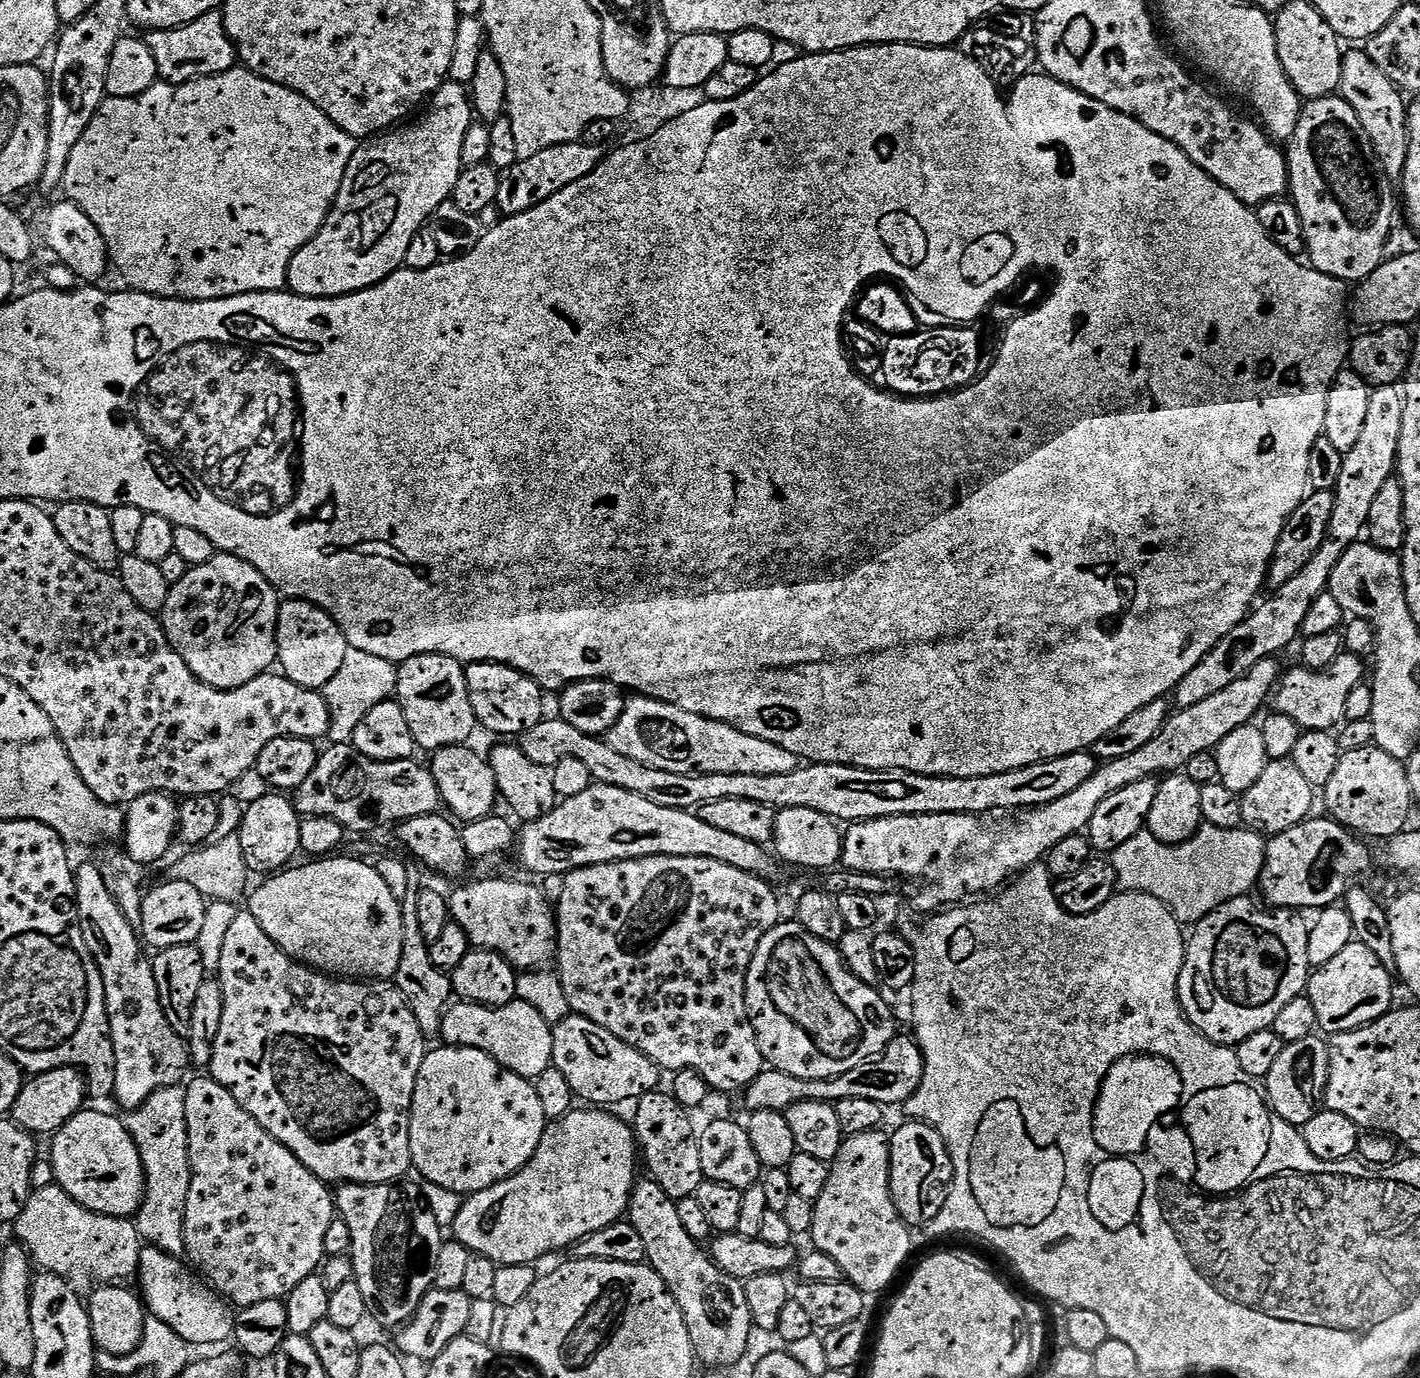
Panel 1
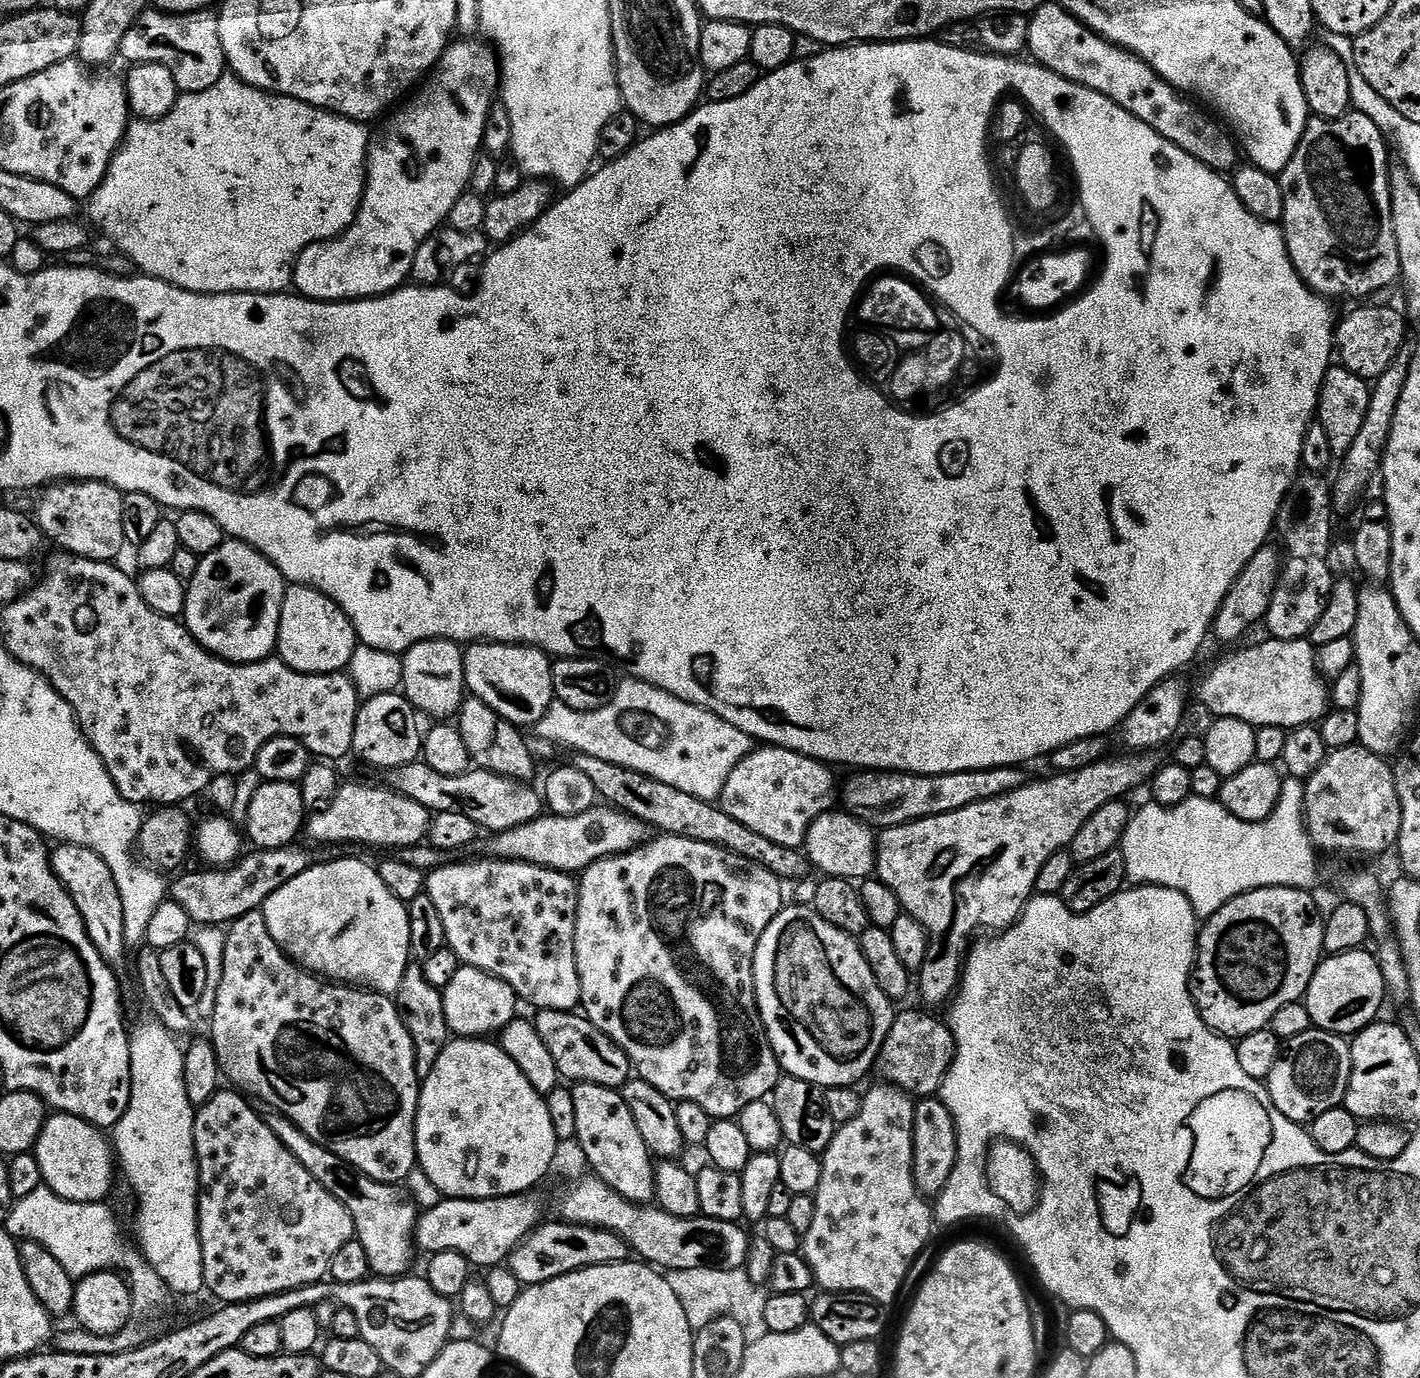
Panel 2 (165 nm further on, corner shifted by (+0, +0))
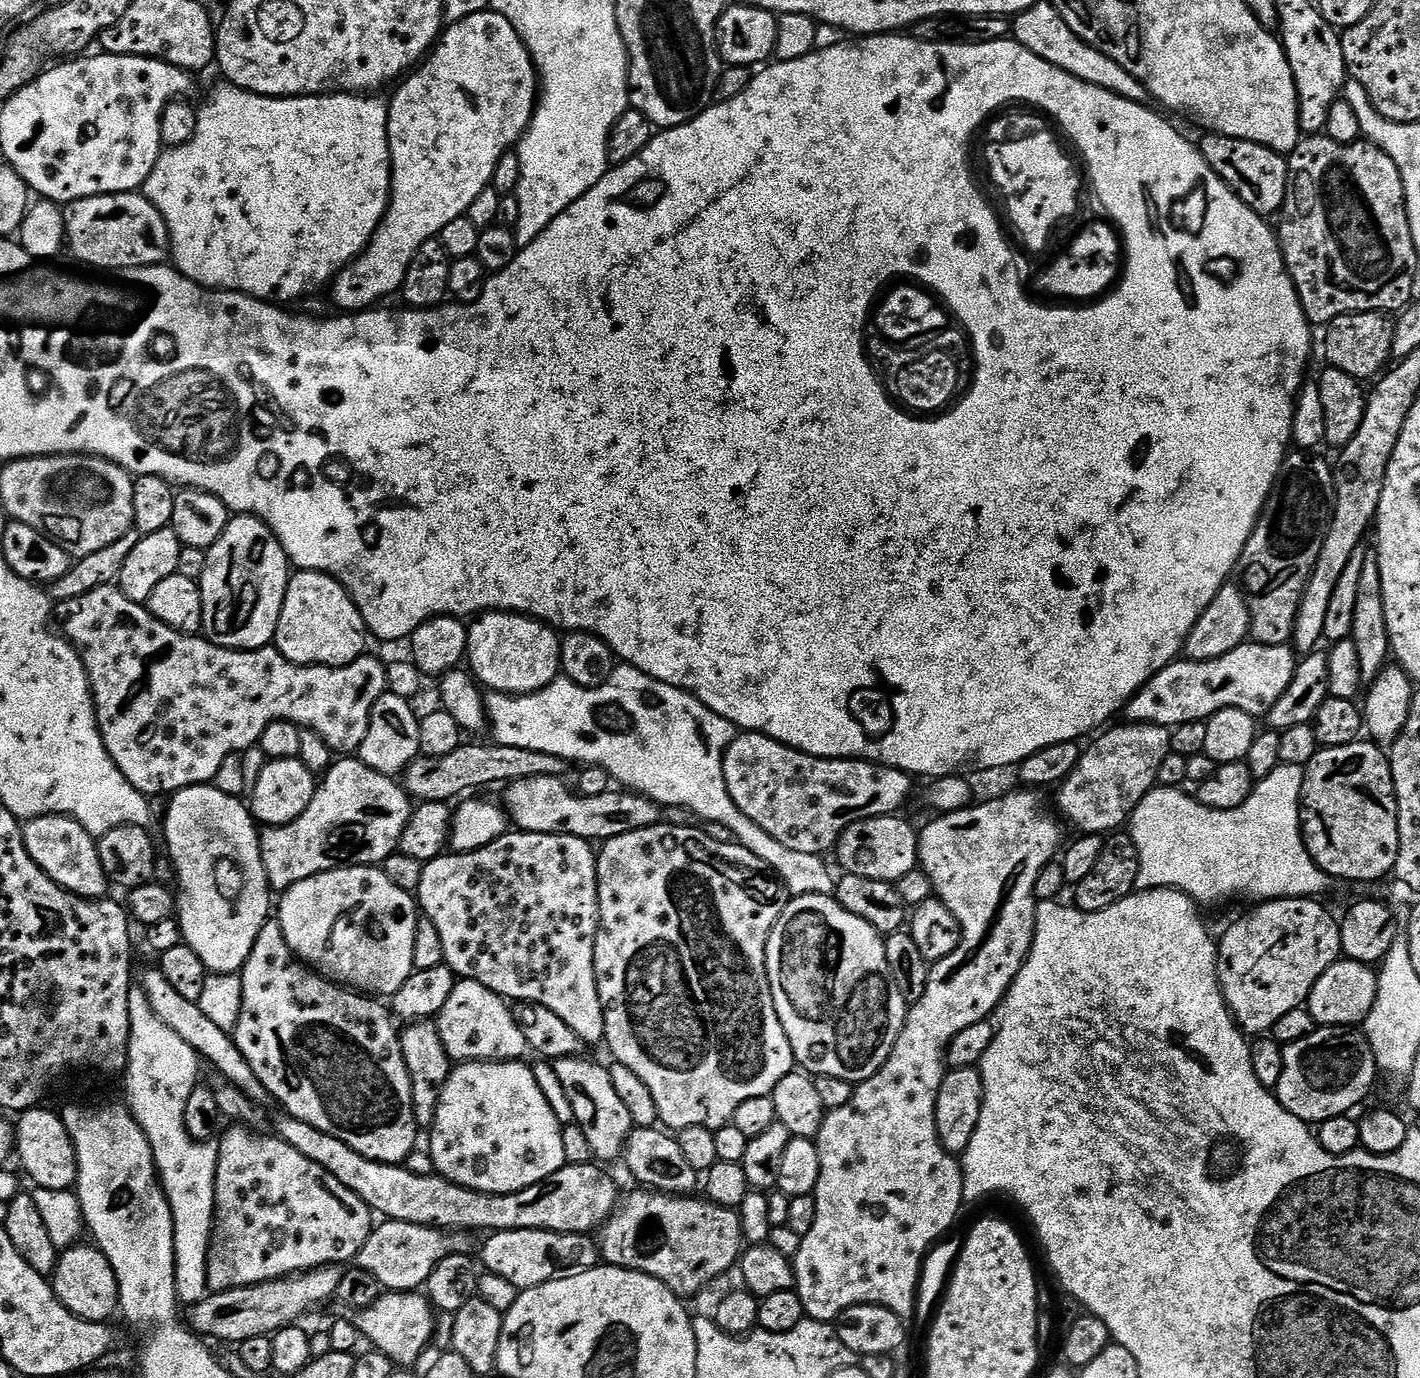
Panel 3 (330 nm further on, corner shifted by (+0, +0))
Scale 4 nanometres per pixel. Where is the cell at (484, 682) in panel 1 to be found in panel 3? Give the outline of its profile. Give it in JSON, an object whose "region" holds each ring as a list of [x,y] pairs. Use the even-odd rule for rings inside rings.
{"region":[[[485,612],[477,615],[467,625],[467,629],[467,667],[488,692],[501,692],[507,696],[525,696],[531,692],[542,690],[561,675],[561,637],[558,635],[557,629],[548,627],[542,621],[534,619],[533,616],[522,616],[519,612]]]}

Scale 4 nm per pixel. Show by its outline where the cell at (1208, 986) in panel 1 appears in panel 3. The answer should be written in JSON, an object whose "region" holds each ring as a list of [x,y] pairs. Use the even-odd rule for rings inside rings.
{"region":[[[1297,898],[1294,900],[1265,900],[1257,903],[1253,912],[1245,914],[1241,920],[1236,920],[1224,932],[1224,937],[1219,937],[1216,949],[1216,976],[1220,979],[1220,992],[1224,996],[1224,1001],[1228,1004],[1228,1010],[1232,1013],[1233,1020],[1236,1021],[1241,1032],[1245,1034],[1268,1034],[1271,1033],[1274,1022],[1282,1018],[1282,1014],[1290,1014],[1290,1010],[1301,1007],[1312,993],[1314,982],[1326,974],[1326,970],[1331,964],[1341,959],[1340,951],[1340,926],[1337,917],[1332,917],[1326,909],[1320,905],[1321,901],[1316,898]]]}

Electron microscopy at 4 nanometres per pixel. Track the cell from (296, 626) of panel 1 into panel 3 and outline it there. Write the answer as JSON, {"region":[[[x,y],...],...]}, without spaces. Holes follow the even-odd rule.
{"region":[[[296,570],[288,577],[286,598],[278,618],[274,647],[291,664],[307,664],[317,668],[341,668],[365,655],[364,619],[350,594],[325,572]]]}

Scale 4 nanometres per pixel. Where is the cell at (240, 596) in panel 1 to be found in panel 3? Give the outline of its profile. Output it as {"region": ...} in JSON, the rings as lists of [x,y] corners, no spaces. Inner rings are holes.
{"region":[[[236,514],[229,519],[222,538],[207,549],[206,570],[199,580],[202,590],[203,635],[212,644],[223,648],[243,650],[245,648],[266,648],[276,639],[278,618],[282,614],[282,602],[286,598],[286,586],[290,575],[290,561],[278,538],[257,516]]]}

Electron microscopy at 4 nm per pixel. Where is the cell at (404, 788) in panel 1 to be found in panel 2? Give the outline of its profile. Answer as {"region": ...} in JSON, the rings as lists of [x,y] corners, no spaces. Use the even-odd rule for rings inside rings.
{"region":[[[419,760],[404,767],[391,769],[387,776],[387,785],[393,791],[426,806],[429,812],[463,814],[483,831],[490,830],[489,833],[492,834],[530,824],[544,812],[541,793],[530,788],[532,786],[529,783],[507,779],[484,769],[476,768],[462,775],[448,776],[438,774],[428,764]]]}

